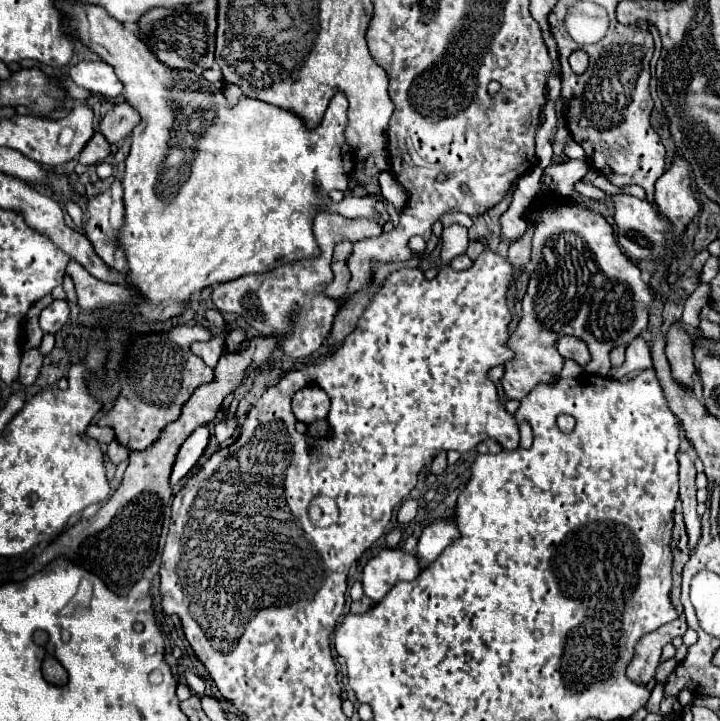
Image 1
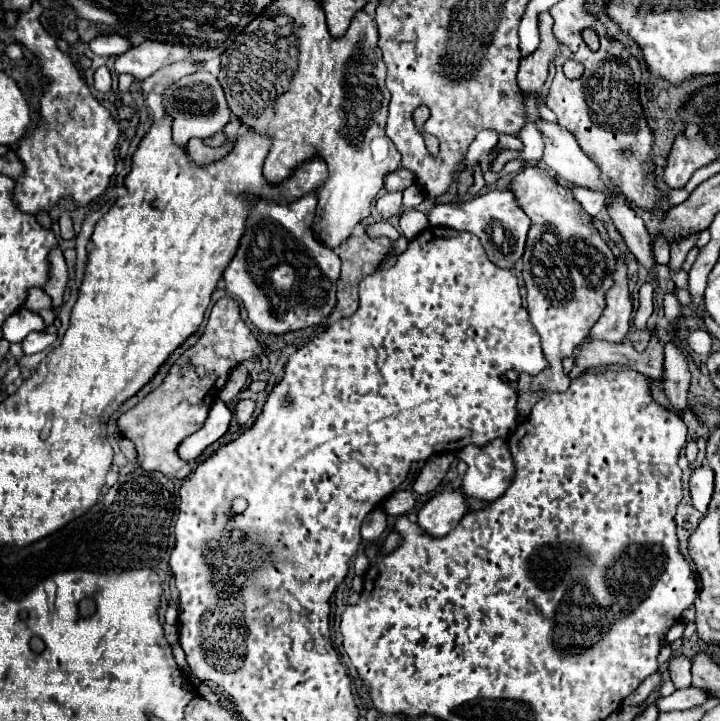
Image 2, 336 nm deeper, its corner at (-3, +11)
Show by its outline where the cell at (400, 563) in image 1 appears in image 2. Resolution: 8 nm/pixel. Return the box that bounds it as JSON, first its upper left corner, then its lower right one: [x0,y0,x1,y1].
[418,490,466,538]

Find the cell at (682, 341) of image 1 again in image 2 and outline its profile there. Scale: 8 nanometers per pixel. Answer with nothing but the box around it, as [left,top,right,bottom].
[608,196,656,270]

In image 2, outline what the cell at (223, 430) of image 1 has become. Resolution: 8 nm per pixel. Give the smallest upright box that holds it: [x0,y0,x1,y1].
[234,400,256,426]

